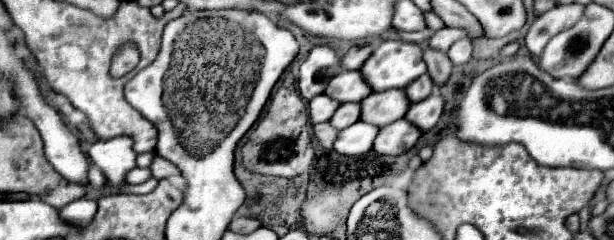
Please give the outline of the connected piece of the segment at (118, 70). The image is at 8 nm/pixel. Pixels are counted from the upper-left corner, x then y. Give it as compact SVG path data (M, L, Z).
M130 42L130 44L124 44L124 46L116 52L116 58L112 58L110 74L112 74L112 76L124 76L124 74L128 74L130 70L136 68L138 56L140 56L140 52L136 50L136 46L132 46L132 42Z

